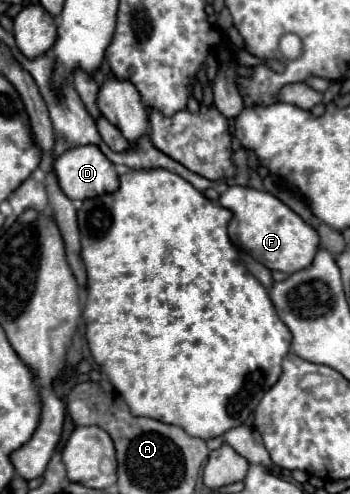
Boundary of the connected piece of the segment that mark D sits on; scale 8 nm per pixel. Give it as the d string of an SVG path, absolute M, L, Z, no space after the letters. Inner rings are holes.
M91 145L67 149L61 157L55 159L53 171L57 175L61 191L69 199L91 199L95 195L111 193L111 191L115 191L119 187L119 177L115 173L113 163L99 151L99 147L91 147Z

